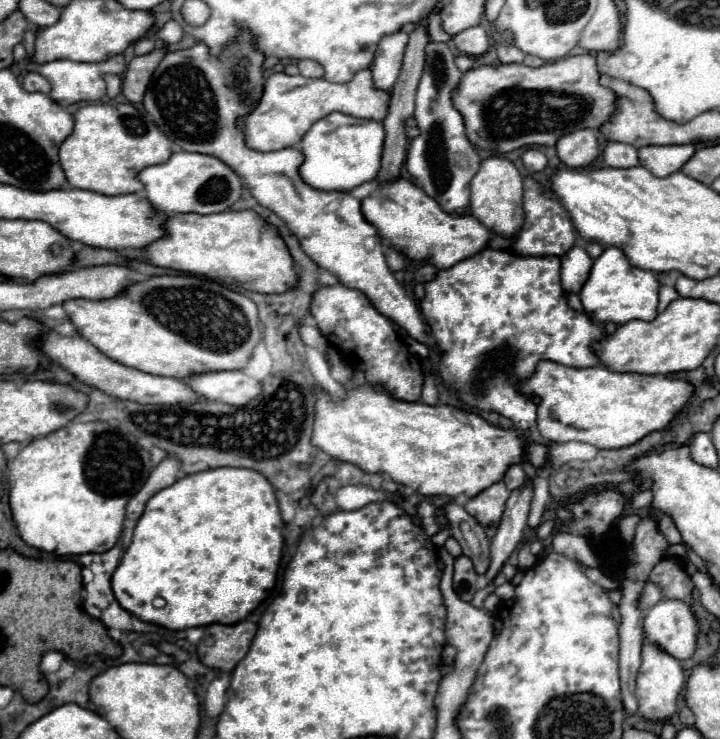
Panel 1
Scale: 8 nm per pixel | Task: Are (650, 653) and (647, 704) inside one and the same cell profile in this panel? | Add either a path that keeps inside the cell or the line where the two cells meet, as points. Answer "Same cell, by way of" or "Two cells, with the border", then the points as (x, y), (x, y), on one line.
Same cell, by way of (657, 675)

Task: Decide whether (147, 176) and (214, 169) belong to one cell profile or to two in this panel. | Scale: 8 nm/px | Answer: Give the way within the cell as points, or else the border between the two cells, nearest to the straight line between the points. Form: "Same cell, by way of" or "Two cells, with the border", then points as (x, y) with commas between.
Same cell, by way of (195, 169), (205, 171)

